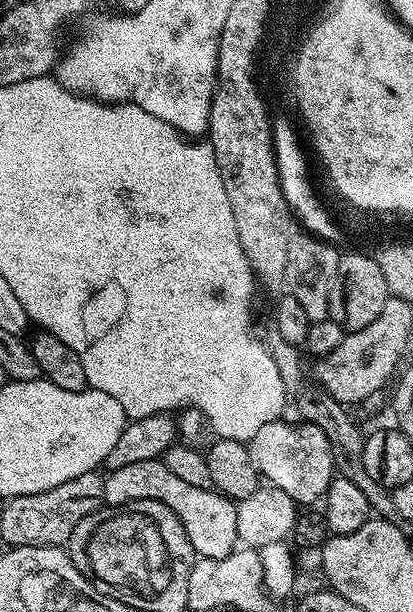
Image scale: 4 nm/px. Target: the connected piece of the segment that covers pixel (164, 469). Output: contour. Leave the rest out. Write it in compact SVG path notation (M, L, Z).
M141 460L137 464L125 464L125 468L110 471L104 477L104 503L108 506L120 506L133 500L157 500L169 507L181 520L189 544L193 544L199 558L224 558L229 556L239 542L237 536L237 505L232 499L212 488L193 488L185 484L161 460Z

